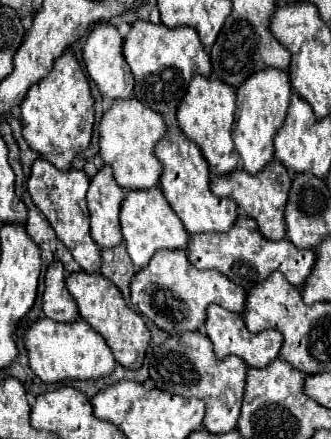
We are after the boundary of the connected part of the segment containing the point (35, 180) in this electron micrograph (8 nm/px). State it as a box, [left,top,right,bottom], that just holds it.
[27,158,101,272]

